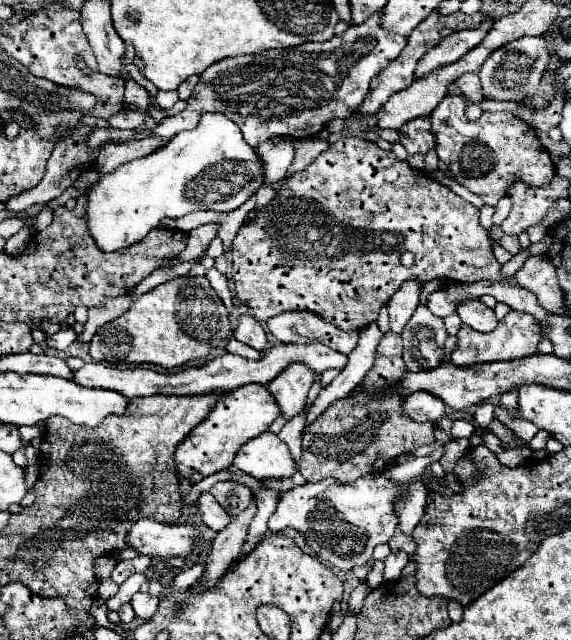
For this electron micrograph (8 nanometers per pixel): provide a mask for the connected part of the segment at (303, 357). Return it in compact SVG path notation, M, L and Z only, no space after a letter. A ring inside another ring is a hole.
M310 343L310 345L276 345L270 349L270 353L266 353L262 359L258 361L250 361L244 359L240 355L232 355L226 353L222 357L216 357L200 367L188 367L176 373L156 373L150 369L116 369L116 367L108 367L102 363L86 363L82 369L72 373L74 383L82 385L82 387L102 387L102 389L112 389L118 391L130 399L134 397L150 397L150 395L204 395L204 393L212 393L212 391L234 391L236 387L248 385L248 383L260 383L266 385L270 383L270 379L278 377L290 363L306 363L306 367L314 369L314 371L326 371L326 369L344 369L346 365L346 355L322 345L322 343Z

